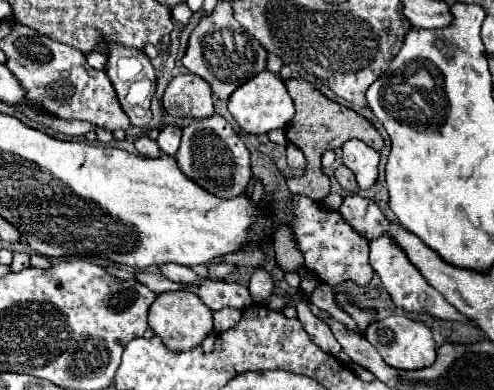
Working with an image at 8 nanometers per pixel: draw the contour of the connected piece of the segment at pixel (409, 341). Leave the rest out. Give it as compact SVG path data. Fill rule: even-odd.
M389 315L367 329L367 341L381 353L383 361L395 369L423 369L435 361L435 341L429 327L405 315Z

